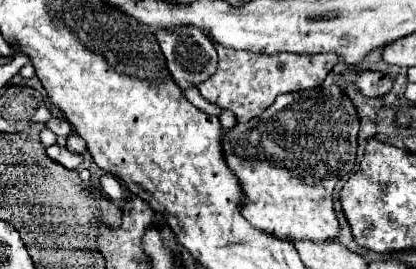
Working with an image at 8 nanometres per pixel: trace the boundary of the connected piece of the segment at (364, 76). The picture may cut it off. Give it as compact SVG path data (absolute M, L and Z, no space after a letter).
M362 72L356 80L356 88L364 94L364 96L384 96L392 90L392 80L388 74L384 72Z

